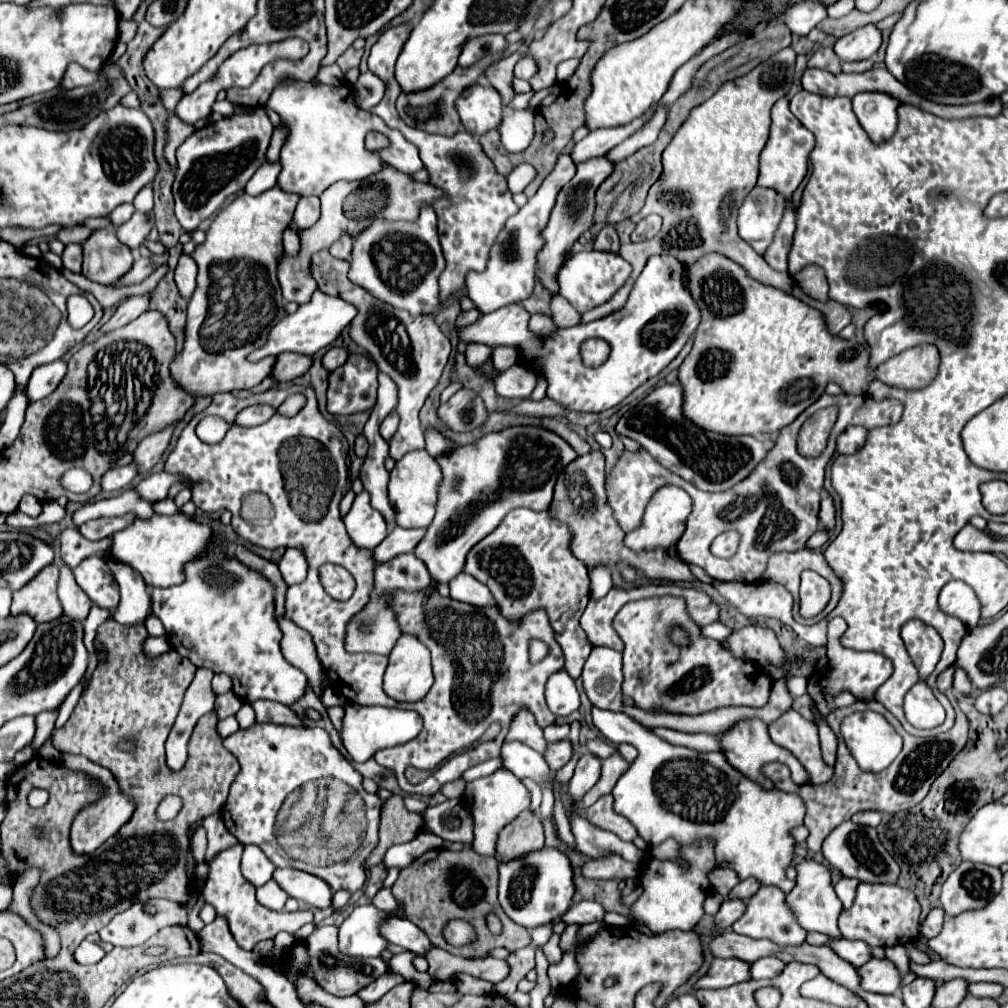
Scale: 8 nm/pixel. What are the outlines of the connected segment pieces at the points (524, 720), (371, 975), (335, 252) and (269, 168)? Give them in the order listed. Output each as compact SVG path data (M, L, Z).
M521 711L513 719L513 725L507 733L507 741L521 741L531 749L535 749L537 753L545 753L549 747L549 743L543 737L543 729L533 721L533 715L525 711Z
M323 925L317 927L309 937L307 937L307 949L311 955L311 965L315 969L315 979L319 987L323 987L327 993L337 995L337 997L347 997L355 995L361 987L377 979L379 975L387 973L387 963L383 957L373 957L373 959L361 959L361 957L347 957L339 951L337 947L337 927Z
M345 235L341 241L337 241L337 245L333 245L329 251L333 257L337 259L343 259L343 261L349 261L351 257L351 249L353 249L353 239L349 235Z
M265 161L255 175L249 179L249 183L245 185L245 193L249 195L261 195L263 191L271 189L273 185L277 185L277 177L279 177L279 163L269 163Z

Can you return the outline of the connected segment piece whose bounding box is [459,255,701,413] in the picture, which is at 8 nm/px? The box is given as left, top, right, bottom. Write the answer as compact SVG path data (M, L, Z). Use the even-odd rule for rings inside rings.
M653 255L635 281L627 305L599 321L559 329L551 337L539 337L527 329L529 313L523 309L523 305L513 303L479 317L473 325L461 329L459 337L465 341L517 347L521 365L545 373L549 383L547 395L551 399L567 409L599 413L615 407L647 379L659 375L695 335L701 315L689 291L691 289L685 281L685 265L677 257L673 259L673 255ZM589 337L601 337L611 345L611 355L601 367L584 367L580 345Z

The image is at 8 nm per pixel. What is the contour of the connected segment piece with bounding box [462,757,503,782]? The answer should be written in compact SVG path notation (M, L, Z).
M496 757L469 768L463 773L462 778L466 782L470 782L475 779L488 776L502 767L500 758Z

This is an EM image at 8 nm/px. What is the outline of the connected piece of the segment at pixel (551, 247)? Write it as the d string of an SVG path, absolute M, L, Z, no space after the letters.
M597 157L593 161L579 163L577 165L577 175L557 195L557 203L555 203L555 207L551 211L549 223L541 231L541 237L543 237L545 245L541 247L541 253L537 253L537 281L543 285L543 289L551 297L559 295L557 273L559 273L561 265L565 263L565 255L571 251L573 243L585 231L591 231L593 225L595 225L595 205L597 205L595 203L595 191L611 175L611 171L613 171L613 163L611 161L605 161L605 157Z

